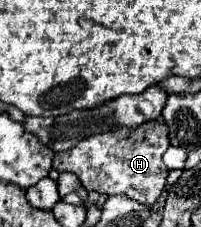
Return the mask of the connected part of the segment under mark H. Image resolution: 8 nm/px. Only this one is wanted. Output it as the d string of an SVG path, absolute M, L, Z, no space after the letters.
M144 122L136 128L114 128L80 140L72 150L56 152L52 168L76 174L86 192L94 190L106 196L124 194L140 204L152 206L166 186L168 168L162 162L162 154L168 146L168 126L164 122Z

